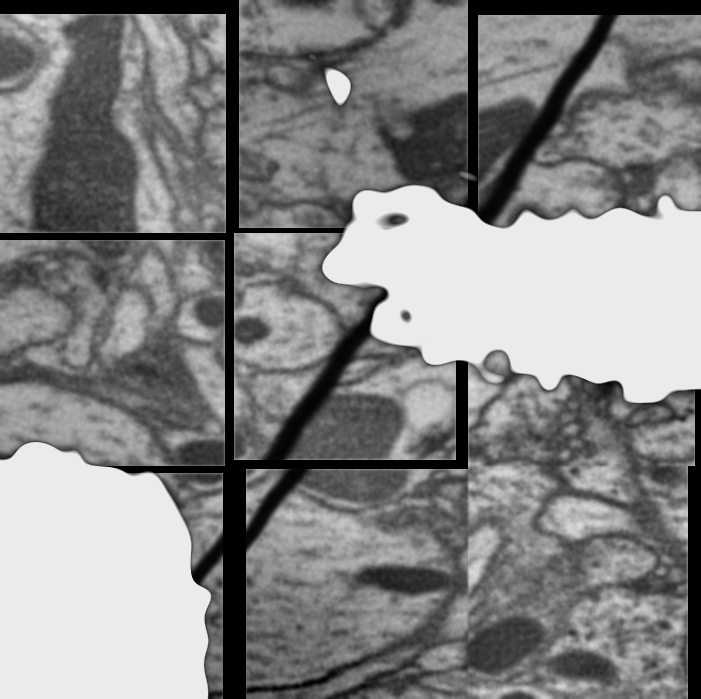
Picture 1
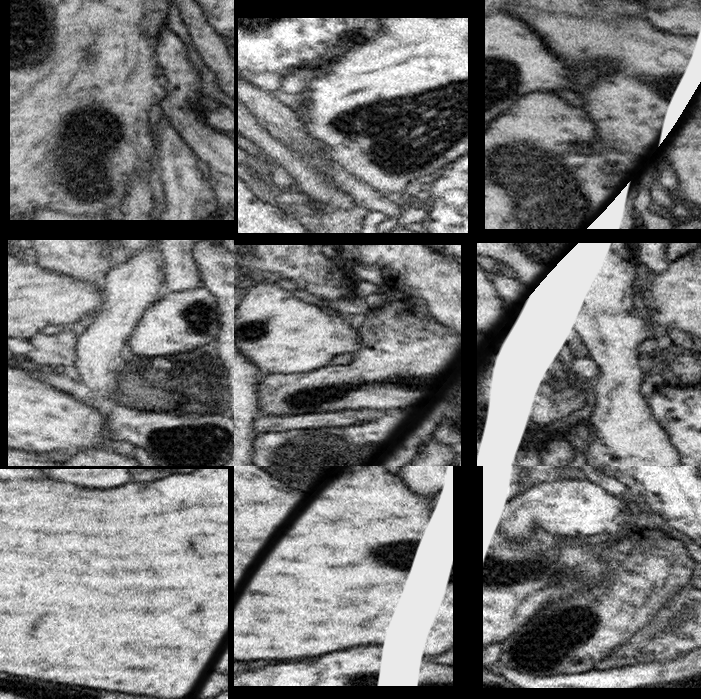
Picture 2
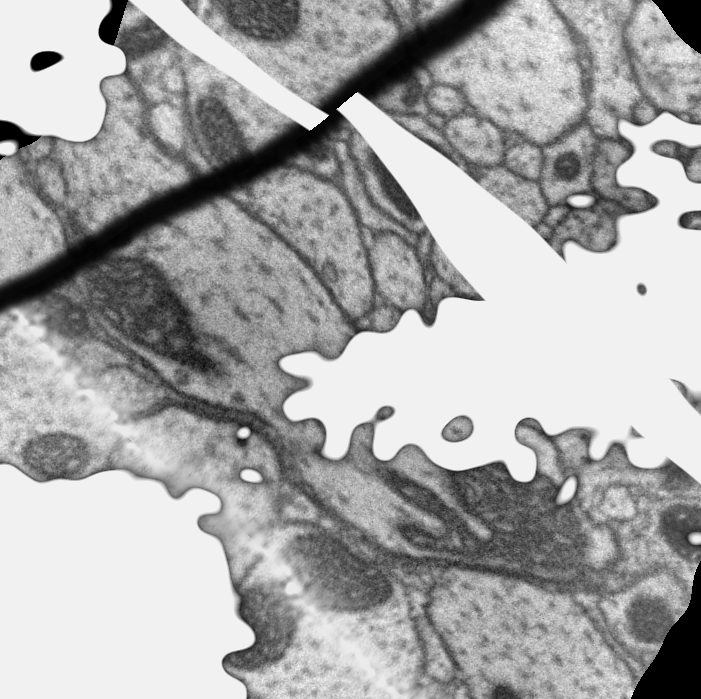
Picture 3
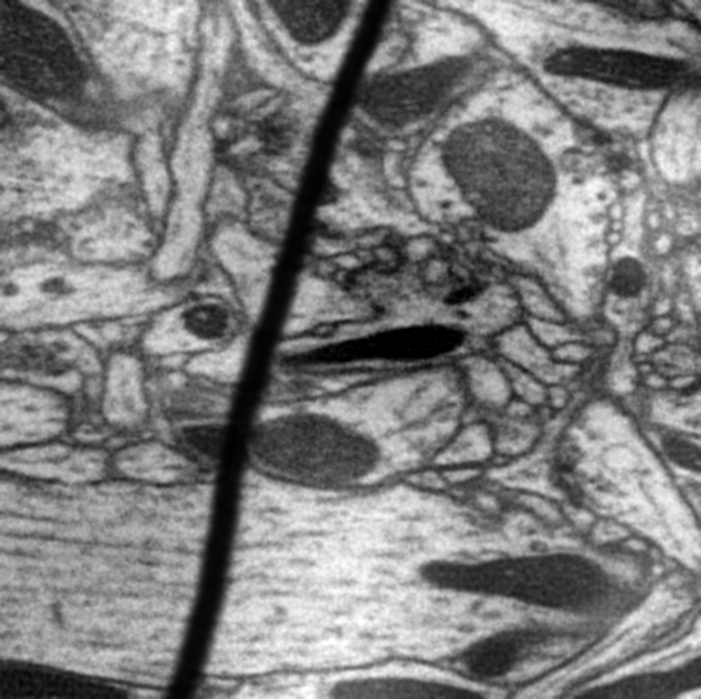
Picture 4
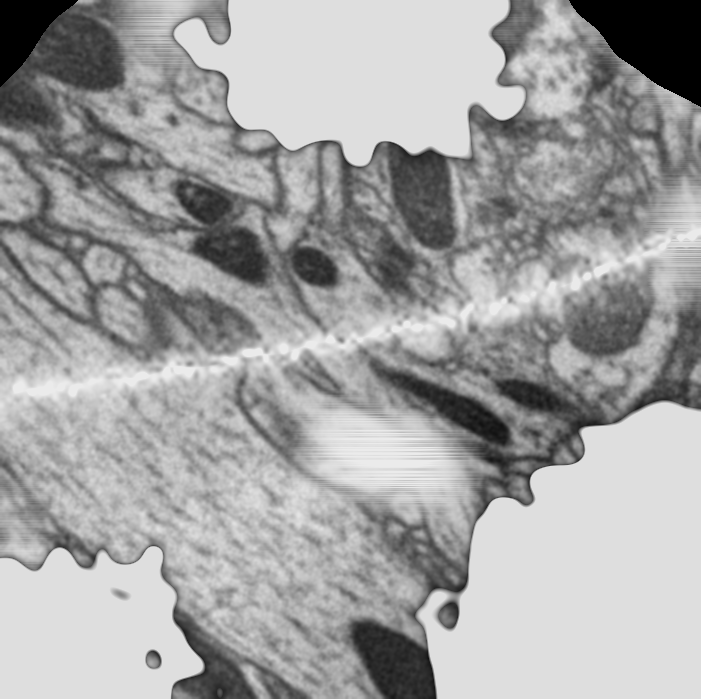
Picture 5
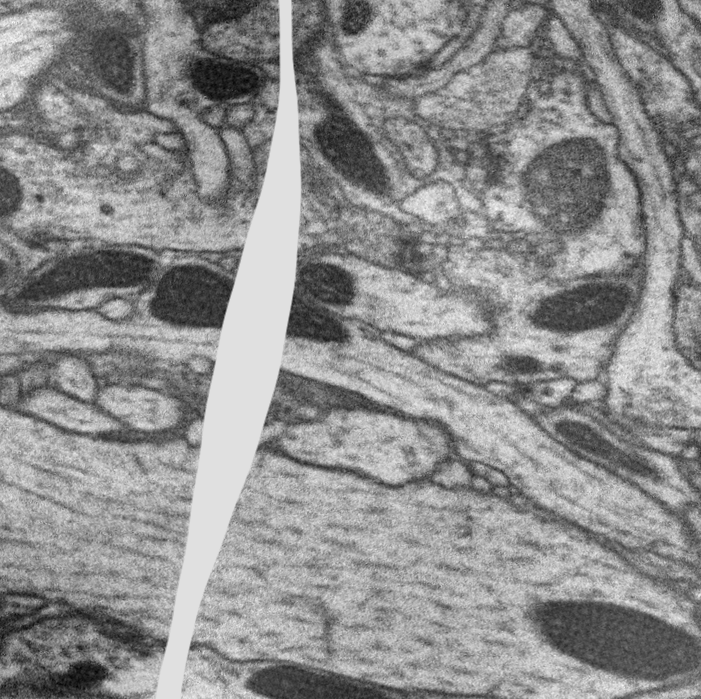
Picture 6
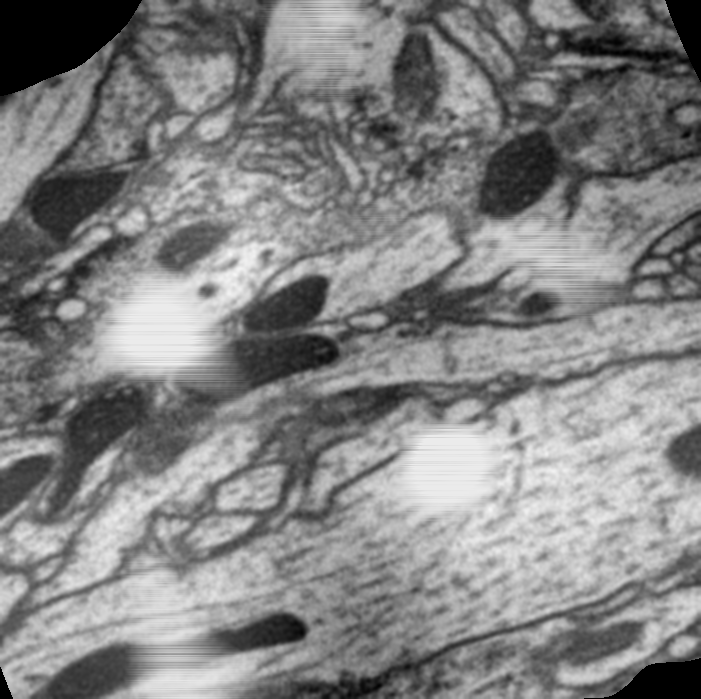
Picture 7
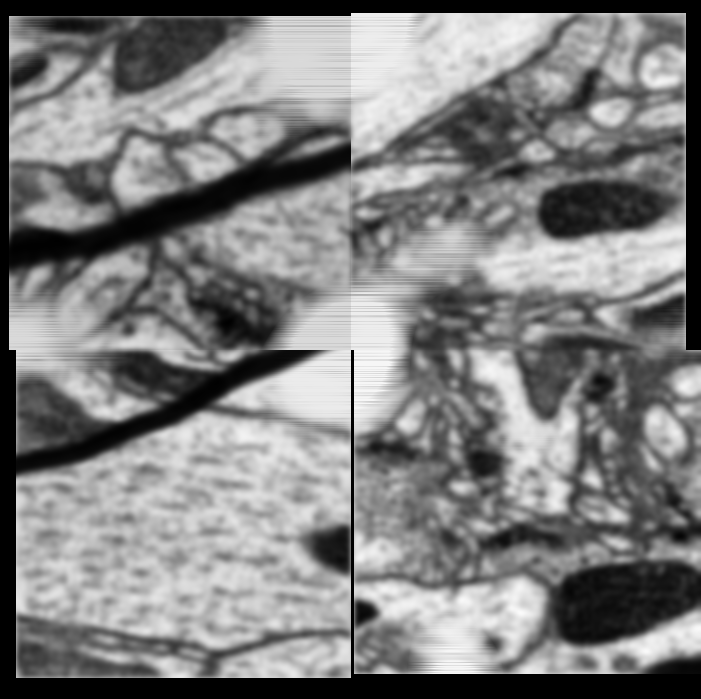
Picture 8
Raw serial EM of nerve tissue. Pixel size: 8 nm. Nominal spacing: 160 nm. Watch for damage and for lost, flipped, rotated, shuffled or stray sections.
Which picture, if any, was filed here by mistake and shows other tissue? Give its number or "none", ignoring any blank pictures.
3

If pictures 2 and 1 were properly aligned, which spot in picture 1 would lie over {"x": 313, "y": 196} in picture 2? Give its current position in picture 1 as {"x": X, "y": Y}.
{"x": 338, "y": 182}

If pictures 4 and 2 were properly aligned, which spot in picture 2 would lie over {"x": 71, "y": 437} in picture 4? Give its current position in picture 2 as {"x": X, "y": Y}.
{"x": 57, "y": 441}

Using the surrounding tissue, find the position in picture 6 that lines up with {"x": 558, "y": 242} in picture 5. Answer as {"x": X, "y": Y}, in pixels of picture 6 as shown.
{"x": 510, "y": 152}

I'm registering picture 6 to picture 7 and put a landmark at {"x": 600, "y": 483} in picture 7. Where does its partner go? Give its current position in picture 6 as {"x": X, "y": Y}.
{"x": 502, "y": 602}

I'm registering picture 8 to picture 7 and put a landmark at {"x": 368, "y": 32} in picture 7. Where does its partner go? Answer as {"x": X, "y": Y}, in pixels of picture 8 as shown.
{"x": 498, "y": 400}

